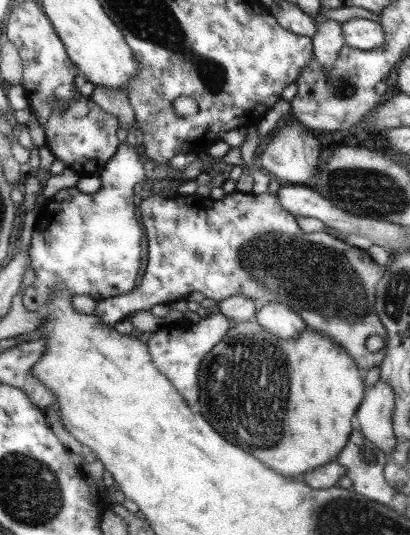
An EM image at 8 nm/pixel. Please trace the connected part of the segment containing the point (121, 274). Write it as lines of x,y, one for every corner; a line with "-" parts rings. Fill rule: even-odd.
120,142
116,153
106,162
98,175
100,187
93,194
80,192
76,187
60,189
47,199
37,212
36,224
31,235
27,254
34,270
34,279
23,291
21,303
26,310
42,310
52,293
52,286
62,283
70,296
84,294
95,301
109,299
130,292
140,270
140,226
134,216
132,194
134,184
146,181
143,170
143,156
126,142

